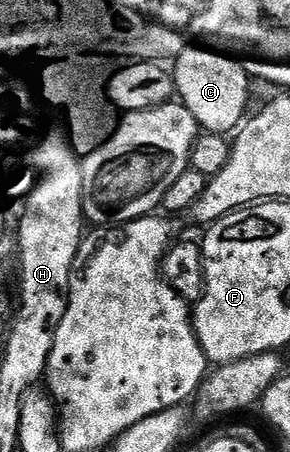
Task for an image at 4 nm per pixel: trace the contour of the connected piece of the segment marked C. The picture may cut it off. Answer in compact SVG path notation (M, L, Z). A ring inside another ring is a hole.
M183 48L173 62L172 76L181 104L192 111L199 126L207 134L230 135L243 124L247 116L252 78L241 60L222 53L213 53L210 49Z

